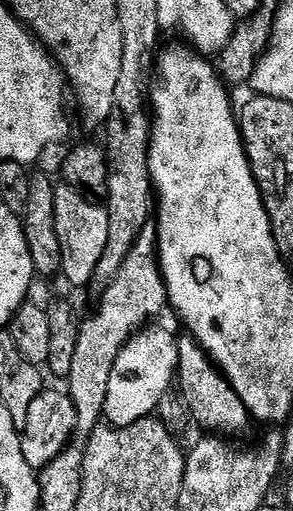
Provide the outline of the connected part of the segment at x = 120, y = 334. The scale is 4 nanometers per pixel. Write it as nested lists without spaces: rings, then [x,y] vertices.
[[[149,225],[142,229],[126,261],[122,261],[122,269],[118,269],[114,281],[110,281],[110,285],[103,288],[101,295],[104,296],[101,297],[96,312],[85,323],[83,320],[79,324],[80,332],[66,363],[66,394],[72,399],[77,411],[74,435],[80,441],[87,441],[92,436],[92,430],[101,426],[106,405],[106,389],[110,389],[110,369],[114,369],[118,353],[122,353],[132,336],[145,324],[159,320],[156,318],[163,313],[164,307],[166,311],[169,306],[164,274],[160,271],[155,226]]]

